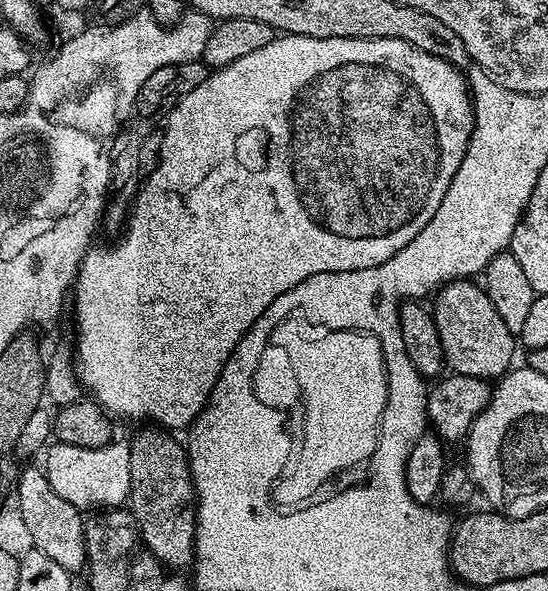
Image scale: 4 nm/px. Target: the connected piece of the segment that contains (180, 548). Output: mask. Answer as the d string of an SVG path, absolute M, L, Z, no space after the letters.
M155 425L145 428L128 443L130 491L127 502L146 551L165 568L191 568L196 553L196 490L188 468L188 452L183 442L176 443L175 434Z

